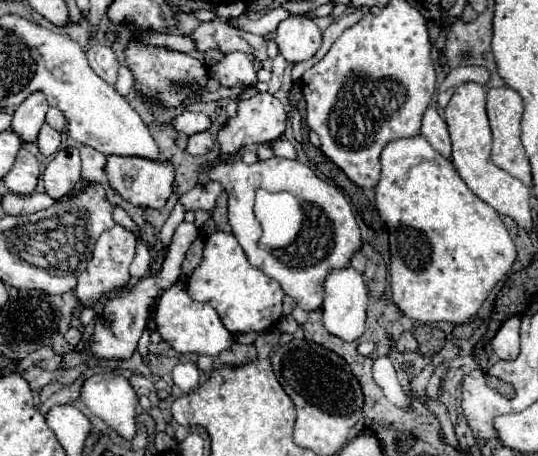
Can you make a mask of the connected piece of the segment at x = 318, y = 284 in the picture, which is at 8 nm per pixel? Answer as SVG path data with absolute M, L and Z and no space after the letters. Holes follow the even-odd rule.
M270 158L266 162L256 162L256 164L244 164L244 162L220 162L210 168L208 172L210 180L218 182L226 194L228 194L228 206L230 206L230 226L232 234L236 236L238 244L246 252L246 258L252 266L260 268L266 276L274 278L282 290L294 298L294 302L310 312L318 310L322 306L324 298L324 278L330 270L334 268L344 268L350 264L350 256L362 248L360 242L360 228L356 224L352 204L344 196L340 188L336 188L332 182L320 180L306 164L298 160L286 160L286 158ZM258 188L264 190L286 190L294 194L302 202L310 202L322 210L322 222L320 234L316 234L316 244L314 244L314 258L306 256L300 262L300 252L296 254L296 260L278 260L272 250L260 250L258 238L260 238L260 224L254 218L252 206L254 206L254 192Z

